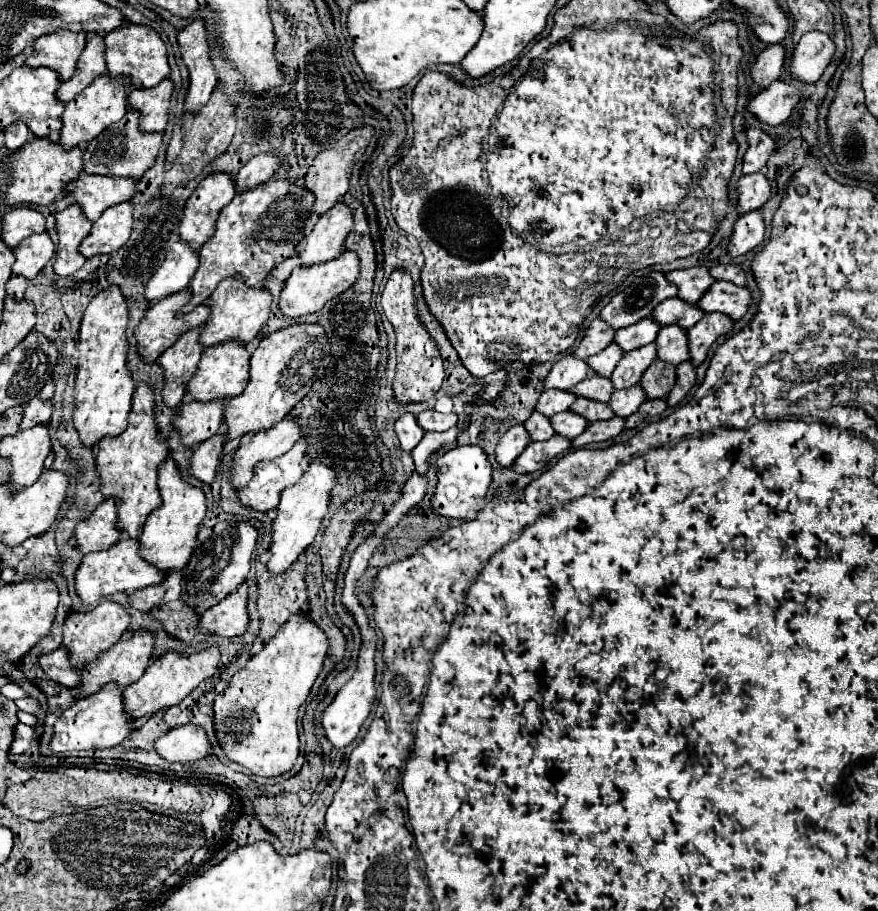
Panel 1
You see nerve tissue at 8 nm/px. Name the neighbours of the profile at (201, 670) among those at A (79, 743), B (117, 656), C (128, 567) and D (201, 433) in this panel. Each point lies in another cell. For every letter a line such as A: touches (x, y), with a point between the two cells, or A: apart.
A: touches (124, 707)
B: touches (140, 676)
C: apart
D: apart

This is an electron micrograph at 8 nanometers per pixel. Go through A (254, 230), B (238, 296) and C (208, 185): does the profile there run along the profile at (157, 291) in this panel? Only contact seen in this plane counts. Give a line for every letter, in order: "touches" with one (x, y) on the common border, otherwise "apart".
A: touches (196, 268)
B: apart
C: touches (189, 244)

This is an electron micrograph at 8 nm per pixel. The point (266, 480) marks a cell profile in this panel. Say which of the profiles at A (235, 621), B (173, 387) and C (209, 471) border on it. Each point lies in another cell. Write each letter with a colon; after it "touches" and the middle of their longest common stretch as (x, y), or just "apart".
A: apart
B: apart
C: apart

